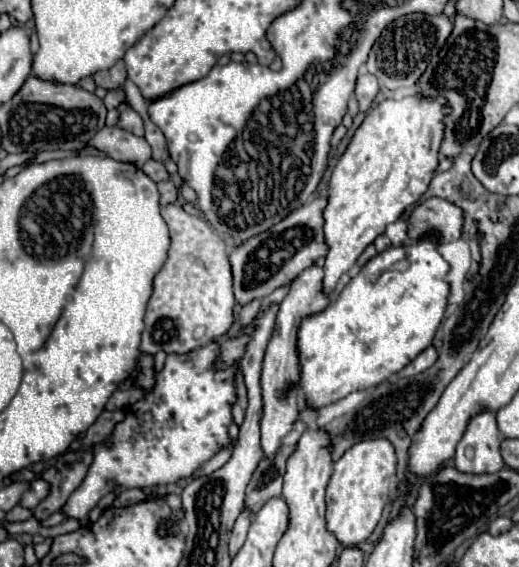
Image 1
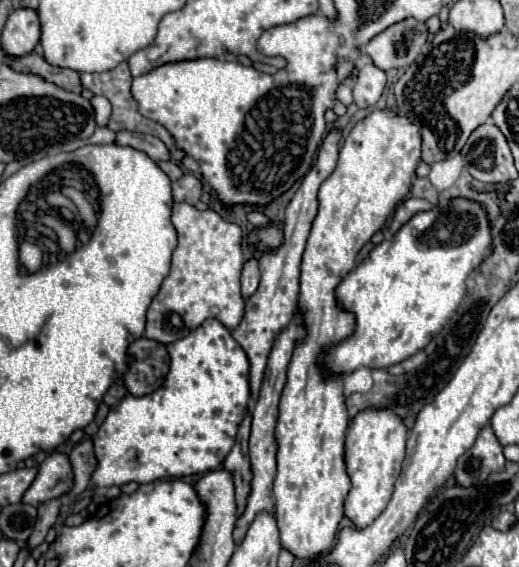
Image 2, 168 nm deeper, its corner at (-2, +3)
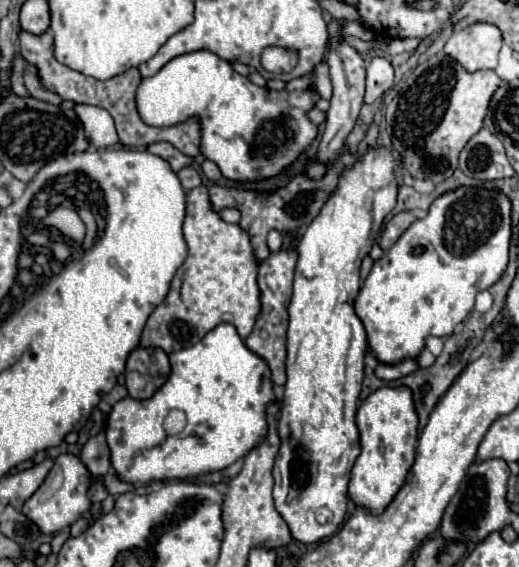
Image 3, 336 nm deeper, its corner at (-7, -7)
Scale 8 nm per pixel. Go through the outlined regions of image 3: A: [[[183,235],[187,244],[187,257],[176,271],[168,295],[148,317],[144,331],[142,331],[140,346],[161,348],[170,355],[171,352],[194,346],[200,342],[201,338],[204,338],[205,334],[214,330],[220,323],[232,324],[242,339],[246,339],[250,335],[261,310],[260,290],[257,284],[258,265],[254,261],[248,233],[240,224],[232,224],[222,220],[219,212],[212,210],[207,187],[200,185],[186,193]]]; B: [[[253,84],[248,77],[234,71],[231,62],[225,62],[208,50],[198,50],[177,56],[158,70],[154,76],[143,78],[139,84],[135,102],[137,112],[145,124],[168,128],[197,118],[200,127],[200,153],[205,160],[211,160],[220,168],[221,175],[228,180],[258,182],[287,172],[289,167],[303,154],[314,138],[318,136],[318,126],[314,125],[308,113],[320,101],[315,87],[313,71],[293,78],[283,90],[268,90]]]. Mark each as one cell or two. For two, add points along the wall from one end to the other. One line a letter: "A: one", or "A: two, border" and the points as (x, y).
A: one
B: one

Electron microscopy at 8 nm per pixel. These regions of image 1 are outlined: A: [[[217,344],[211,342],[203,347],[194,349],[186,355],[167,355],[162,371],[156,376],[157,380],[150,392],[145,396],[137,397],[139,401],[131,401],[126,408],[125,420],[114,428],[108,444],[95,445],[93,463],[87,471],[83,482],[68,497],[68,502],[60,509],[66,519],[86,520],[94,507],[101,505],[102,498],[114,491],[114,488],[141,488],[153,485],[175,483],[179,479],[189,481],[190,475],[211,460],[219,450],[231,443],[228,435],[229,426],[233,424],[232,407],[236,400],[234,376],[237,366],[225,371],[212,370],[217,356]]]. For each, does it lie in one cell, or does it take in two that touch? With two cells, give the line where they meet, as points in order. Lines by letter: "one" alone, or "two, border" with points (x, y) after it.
A: one

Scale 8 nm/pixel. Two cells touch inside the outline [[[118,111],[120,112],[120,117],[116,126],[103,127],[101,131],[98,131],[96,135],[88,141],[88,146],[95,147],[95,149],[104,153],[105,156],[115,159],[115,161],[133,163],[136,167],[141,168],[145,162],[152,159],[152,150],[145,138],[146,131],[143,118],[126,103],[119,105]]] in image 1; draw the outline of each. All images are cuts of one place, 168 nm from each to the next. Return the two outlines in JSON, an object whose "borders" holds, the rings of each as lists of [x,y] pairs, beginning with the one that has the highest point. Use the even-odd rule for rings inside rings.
{"borders":[[[[126,103],[119,105],[118,111],[120,112],[120,117],[116,126],[125,129],[125,131],[130,131],[133,135],[137,135],[137,137],[145,137],[144,121],[139,116],[139,113]]],[[[118,126],[103,127],[88,141],[88,146],[115,161],[133,163],[138,168],[152,159],[152,150],[145,137],[137,137]]]]}

